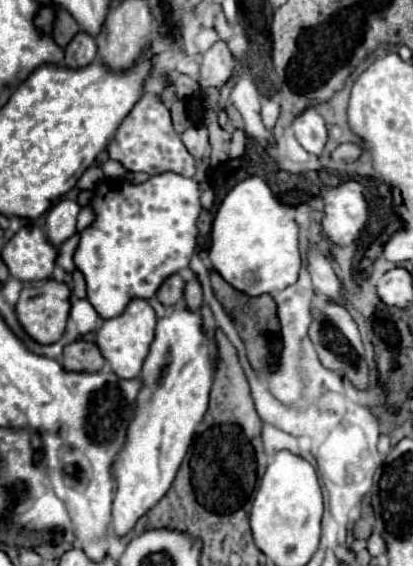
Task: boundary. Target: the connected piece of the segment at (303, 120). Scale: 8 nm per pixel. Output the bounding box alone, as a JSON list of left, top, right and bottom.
[292,109,328,157]

